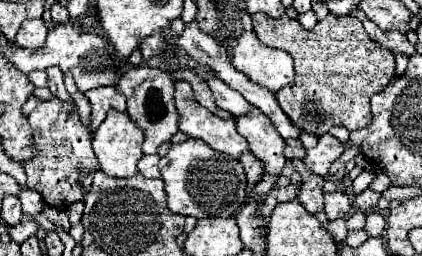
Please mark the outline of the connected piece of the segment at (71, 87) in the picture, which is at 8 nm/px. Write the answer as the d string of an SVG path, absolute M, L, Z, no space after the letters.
M64 74L64 84L66 84L66 90L68 90L70 98L76 104L76 110L78 110L78 116L80 116L82 124L88 126L88 122L90 122L90 102L88 102L88 98L82 92L76 90L76 84L72 82L72 74Z

